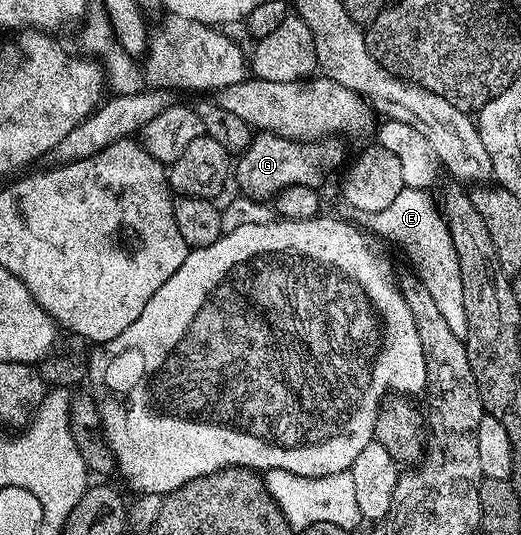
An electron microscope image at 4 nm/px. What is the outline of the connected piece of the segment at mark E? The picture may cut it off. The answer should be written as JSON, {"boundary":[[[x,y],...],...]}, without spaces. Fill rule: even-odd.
{"boundary":[[[402,188],[396,199],[385,210],[369,217],[370,228],[382,236],[391,236],[410,251],[418,267],[420,283],[432,294],[432,302],[440,309],[444,322],[448,322],[452,334],[465,338],[468,334],[468,317],[464,315],[464,284],[460,282],[460,260],[456,258],[456,246],[448,234],[446,219],[437,199],[430,197],[425,188]]]}

